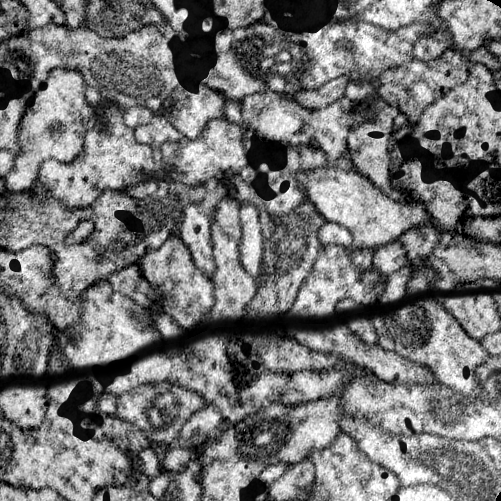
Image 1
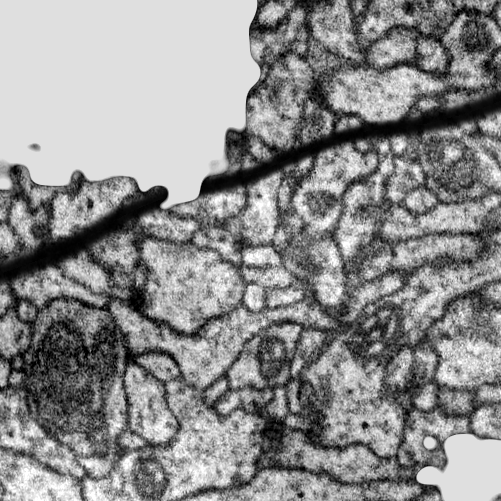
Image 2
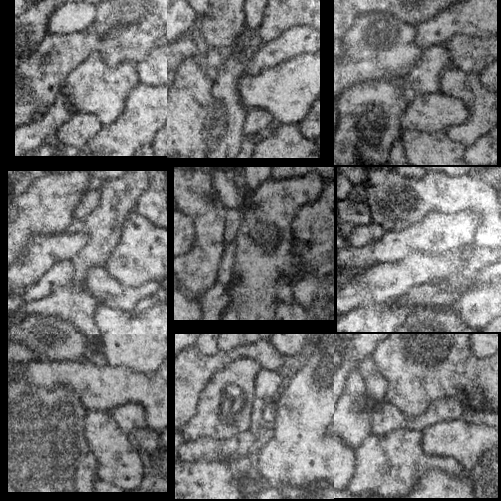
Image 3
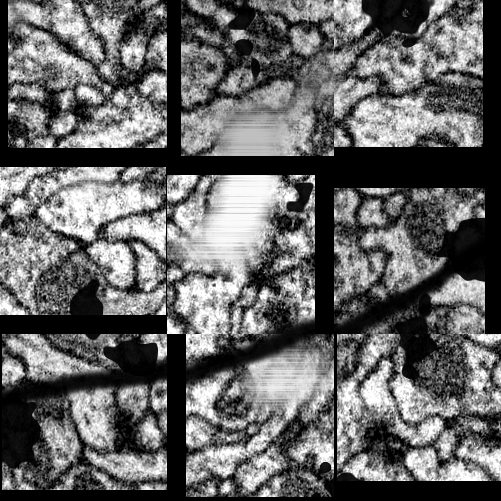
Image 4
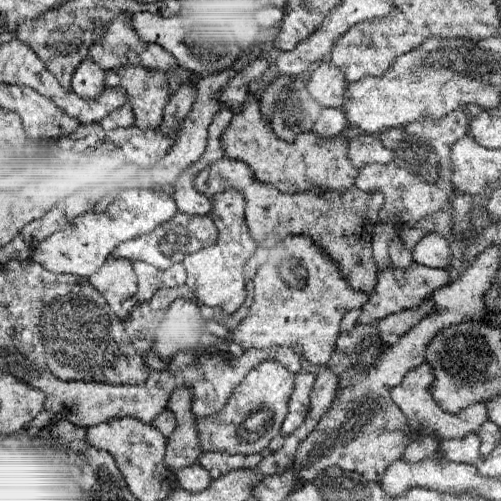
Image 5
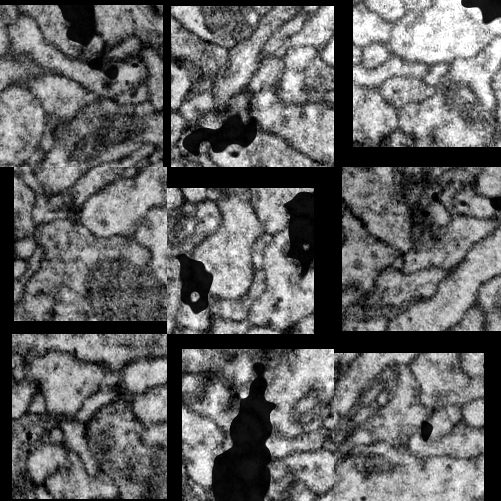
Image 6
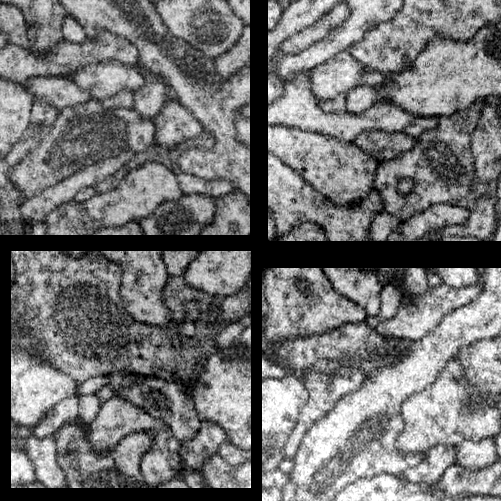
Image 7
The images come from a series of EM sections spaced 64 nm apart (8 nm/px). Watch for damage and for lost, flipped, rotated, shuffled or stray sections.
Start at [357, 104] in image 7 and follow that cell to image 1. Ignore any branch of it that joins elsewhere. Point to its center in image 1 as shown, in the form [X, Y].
[333, 234]

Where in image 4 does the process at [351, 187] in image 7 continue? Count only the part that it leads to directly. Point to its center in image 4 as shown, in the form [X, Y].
[288, 141]

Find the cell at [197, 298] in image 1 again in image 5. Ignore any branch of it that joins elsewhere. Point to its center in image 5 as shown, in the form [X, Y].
[169, 245]

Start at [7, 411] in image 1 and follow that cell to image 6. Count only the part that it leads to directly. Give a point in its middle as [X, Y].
[202, 440]

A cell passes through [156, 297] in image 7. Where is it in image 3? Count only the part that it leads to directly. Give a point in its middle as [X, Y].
[67, 302]

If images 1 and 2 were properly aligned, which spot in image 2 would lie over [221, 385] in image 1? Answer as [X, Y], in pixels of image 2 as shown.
[315, 309]

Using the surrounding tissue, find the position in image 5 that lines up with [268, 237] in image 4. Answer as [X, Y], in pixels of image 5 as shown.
[272, 204]

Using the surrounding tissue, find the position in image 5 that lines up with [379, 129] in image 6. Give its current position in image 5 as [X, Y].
[337, 189]

